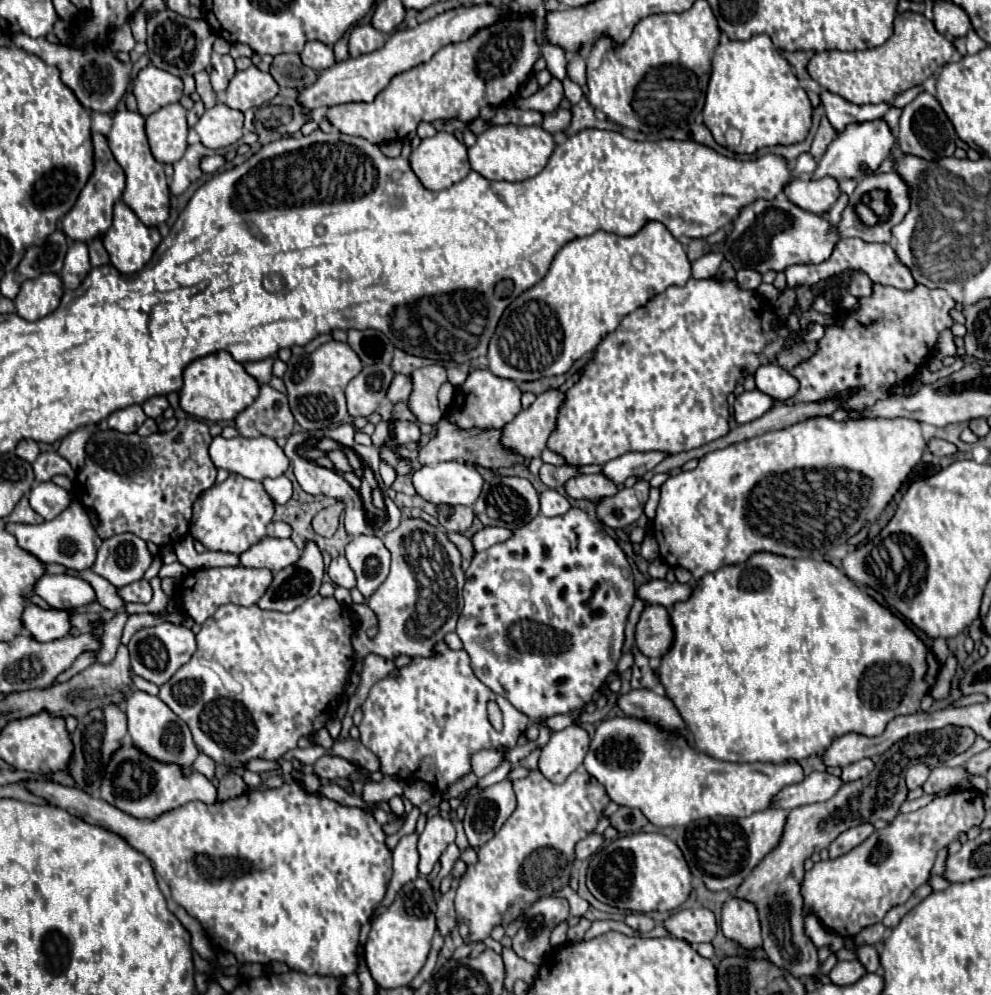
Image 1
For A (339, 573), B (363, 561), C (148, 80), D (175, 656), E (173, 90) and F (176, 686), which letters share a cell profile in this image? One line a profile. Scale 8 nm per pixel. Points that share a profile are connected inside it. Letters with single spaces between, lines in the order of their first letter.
A
B
C E
D
F

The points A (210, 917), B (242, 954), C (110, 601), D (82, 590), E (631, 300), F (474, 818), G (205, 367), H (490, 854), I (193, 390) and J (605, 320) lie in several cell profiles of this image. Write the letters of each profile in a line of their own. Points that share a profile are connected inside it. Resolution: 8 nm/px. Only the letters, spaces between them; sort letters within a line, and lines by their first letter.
A B
C
D
E J
F
G I
H

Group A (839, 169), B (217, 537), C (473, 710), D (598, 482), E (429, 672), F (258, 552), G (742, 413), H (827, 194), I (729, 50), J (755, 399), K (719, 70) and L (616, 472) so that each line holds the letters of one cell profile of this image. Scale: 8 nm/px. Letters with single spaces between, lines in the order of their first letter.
A
B
C E
D
F
G J
H
I K
L

